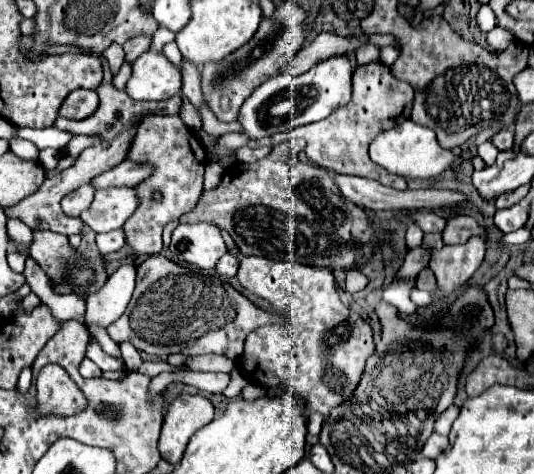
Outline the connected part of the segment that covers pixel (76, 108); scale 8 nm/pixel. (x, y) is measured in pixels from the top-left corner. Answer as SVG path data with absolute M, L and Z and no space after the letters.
M75 89L59 107L59 115L65 119L85 119L99 105L99 97L91 89Z

